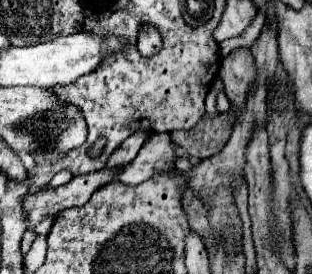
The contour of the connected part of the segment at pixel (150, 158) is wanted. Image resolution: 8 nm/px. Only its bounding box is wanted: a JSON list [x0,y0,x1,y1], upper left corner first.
[119,132,177,186]

